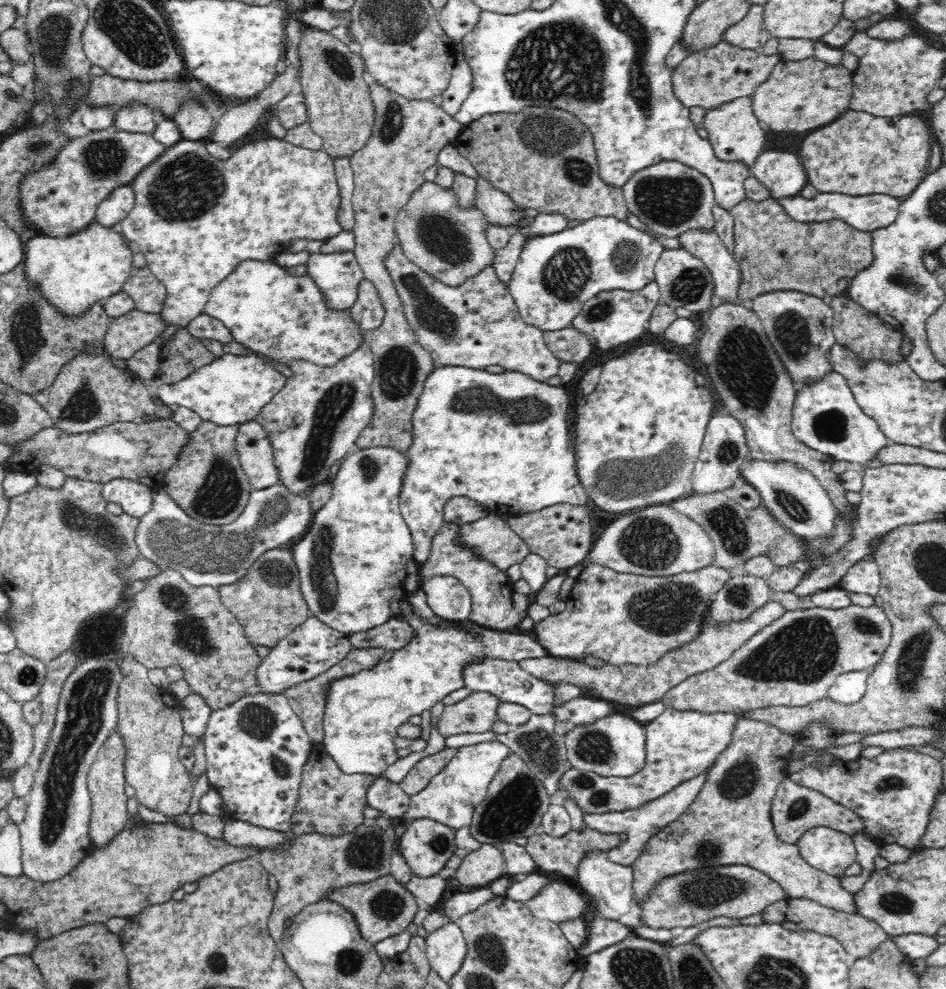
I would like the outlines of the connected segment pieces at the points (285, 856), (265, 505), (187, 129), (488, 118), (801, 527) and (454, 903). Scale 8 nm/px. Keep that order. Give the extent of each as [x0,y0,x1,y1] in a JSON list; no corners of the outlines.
[[257,821,400,944],[135,483,313,587],[172,103,213,142],[452,106,630,222],[741,459,838,539],[444,887,496,921]]

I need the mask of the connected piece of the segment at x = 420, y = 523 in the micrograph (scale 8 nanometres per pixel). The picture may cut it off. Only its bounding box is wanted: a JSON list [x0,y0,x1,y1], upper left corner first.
[399,366,588,563]

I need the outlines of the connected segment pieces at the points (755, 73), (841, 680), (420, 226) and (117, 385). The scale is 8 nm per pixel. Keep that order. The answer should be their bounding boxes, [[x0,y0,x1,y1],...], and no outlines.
[[673,40,782,112],[828,671,869,705],[395,181,495,286],[45,355,157,434]]

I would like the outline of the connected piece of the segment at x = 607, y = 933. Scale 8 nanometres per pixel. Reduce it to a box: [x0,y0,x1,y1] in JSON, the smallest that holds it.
[576,914,633,961]

